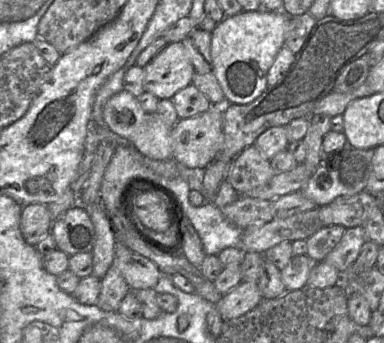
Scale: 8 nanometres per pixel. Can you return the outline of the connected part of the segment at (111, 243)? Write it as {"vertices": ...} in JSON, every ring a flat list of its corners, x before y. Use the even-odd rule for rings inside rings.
{"vertices":[[101,200,95,204,81,206,88,213,96,236,95,245,92,249,92,275,102,279,114,261,116,233]]}

